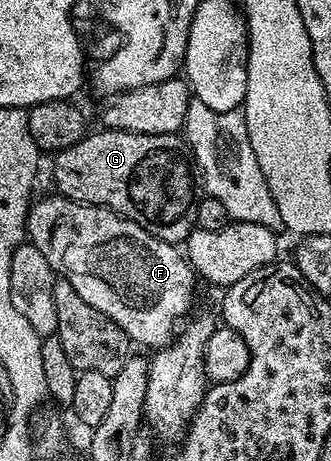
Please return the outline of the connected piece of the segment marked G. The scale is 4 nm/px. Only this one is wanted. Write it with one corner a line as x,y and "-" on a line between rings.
99,130
93,135
85,134
70,149
55,152
56,160
52,163
55,190
76,203
107,207
162,241
183,244
196,227
198,202
198,175
188,144
179,134

